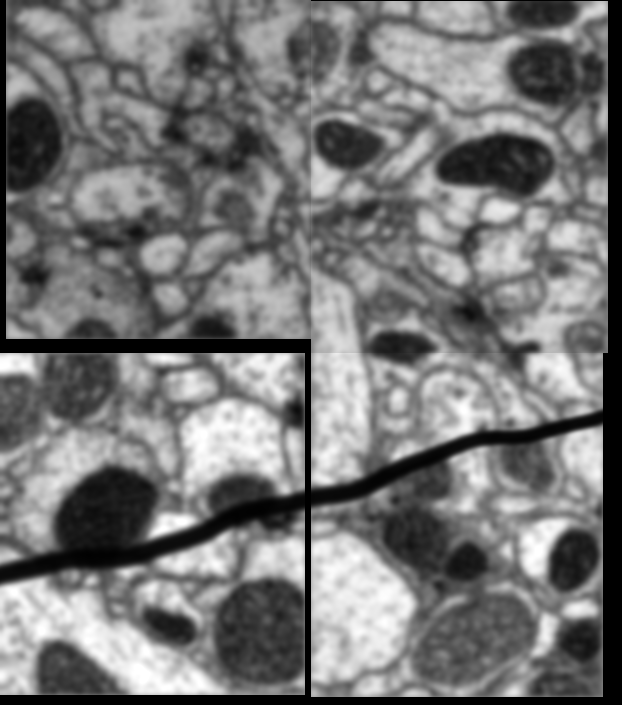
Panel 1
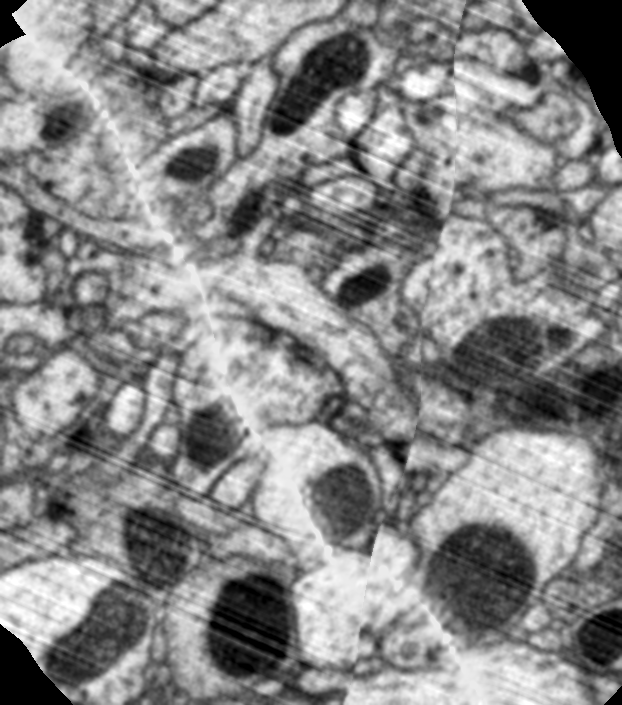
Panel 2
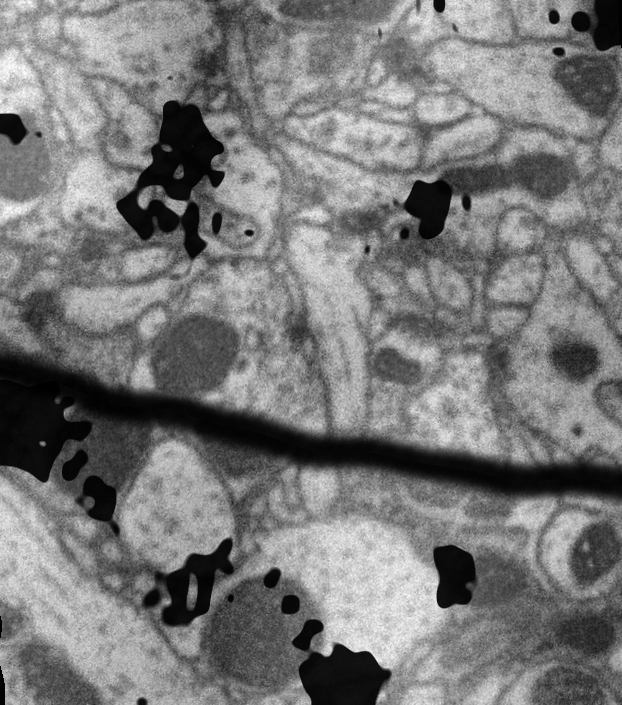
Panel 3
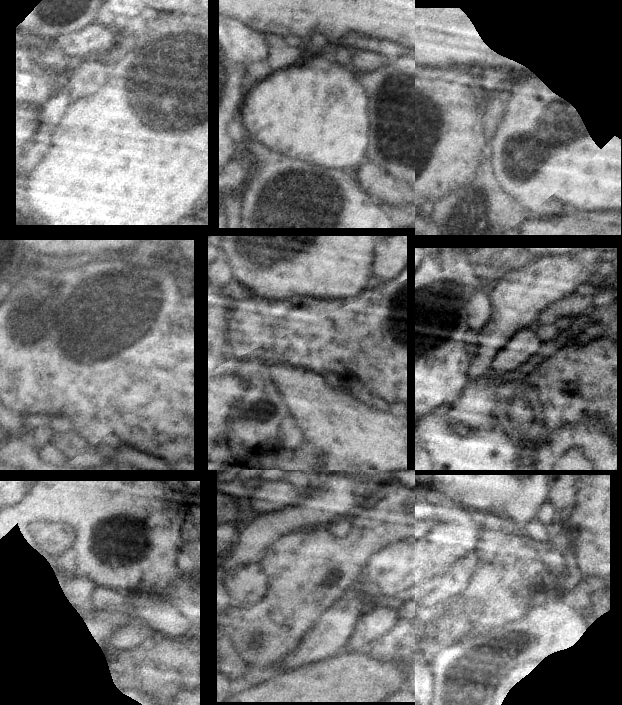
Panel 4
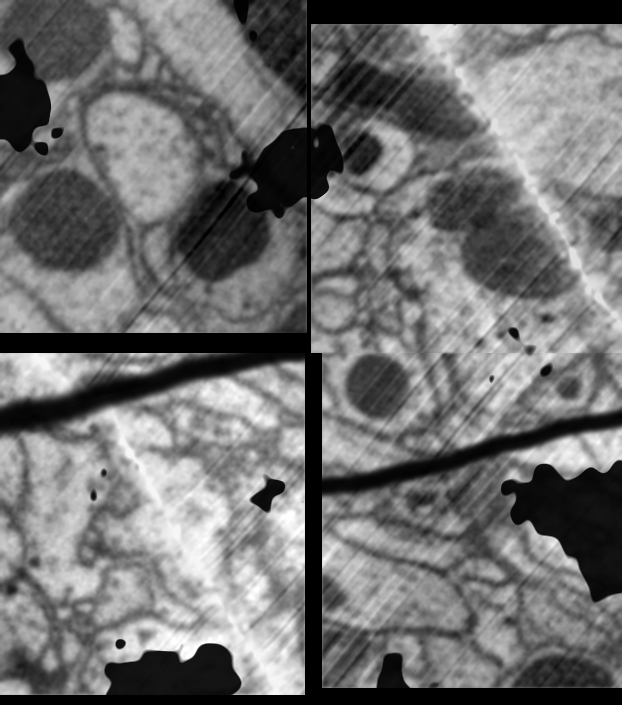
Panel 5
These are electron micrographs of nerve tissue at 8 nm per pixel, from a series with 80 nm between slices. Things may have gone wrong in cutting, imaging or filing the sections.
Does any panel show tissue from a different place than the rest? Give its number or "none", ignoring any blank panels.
none

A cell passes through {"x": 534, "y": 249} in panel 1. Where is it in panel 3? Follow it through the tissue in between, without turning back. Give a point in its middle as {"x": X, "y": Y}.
{"x": 518, "y": 280}

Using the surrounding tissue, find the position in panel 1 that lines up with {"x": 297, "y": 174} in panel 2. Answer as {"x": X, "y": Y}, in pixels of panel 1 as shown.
{"x": 416, "y": 216}

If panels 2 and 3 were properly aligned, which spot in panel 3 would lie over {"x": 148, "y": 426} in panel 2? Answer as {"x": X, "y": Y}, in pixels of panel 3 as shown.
{"x": 155, "y": 296}

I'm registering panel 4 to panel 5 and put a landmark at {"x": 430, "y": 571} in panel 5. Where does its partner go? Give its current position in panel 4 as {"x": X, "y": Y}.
{"x": 328, "y": 664}

